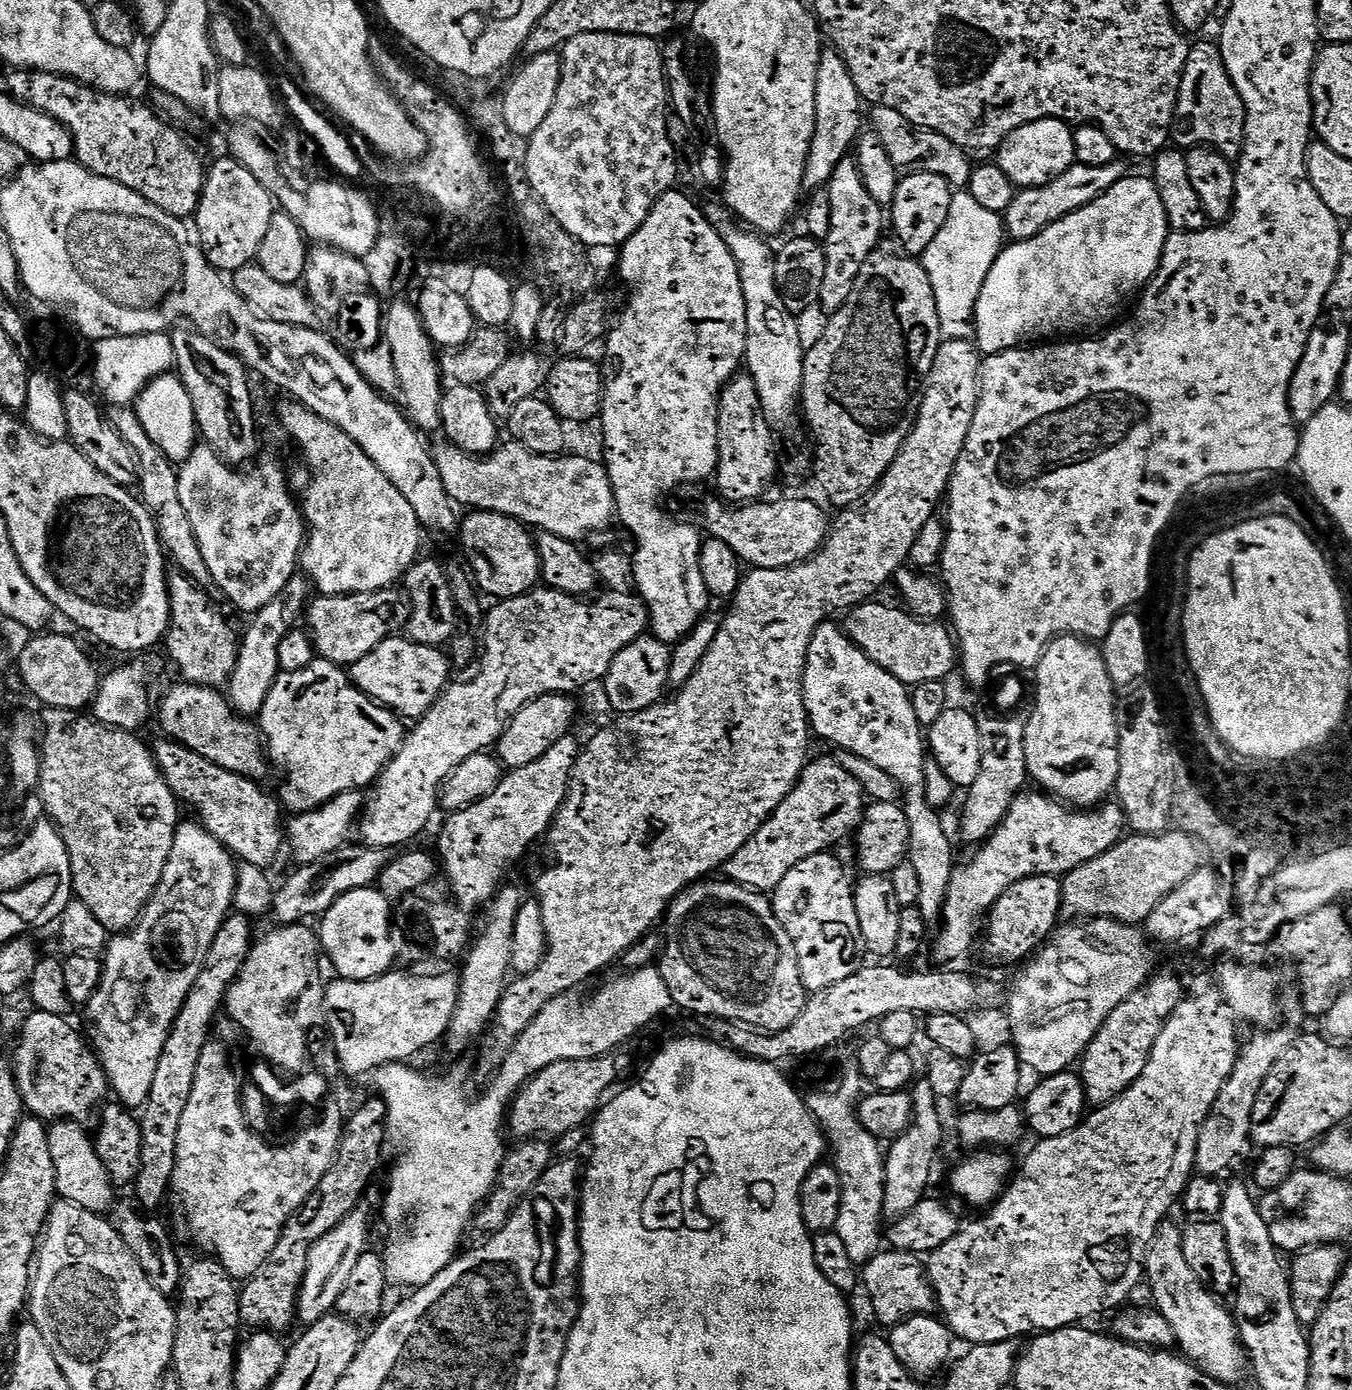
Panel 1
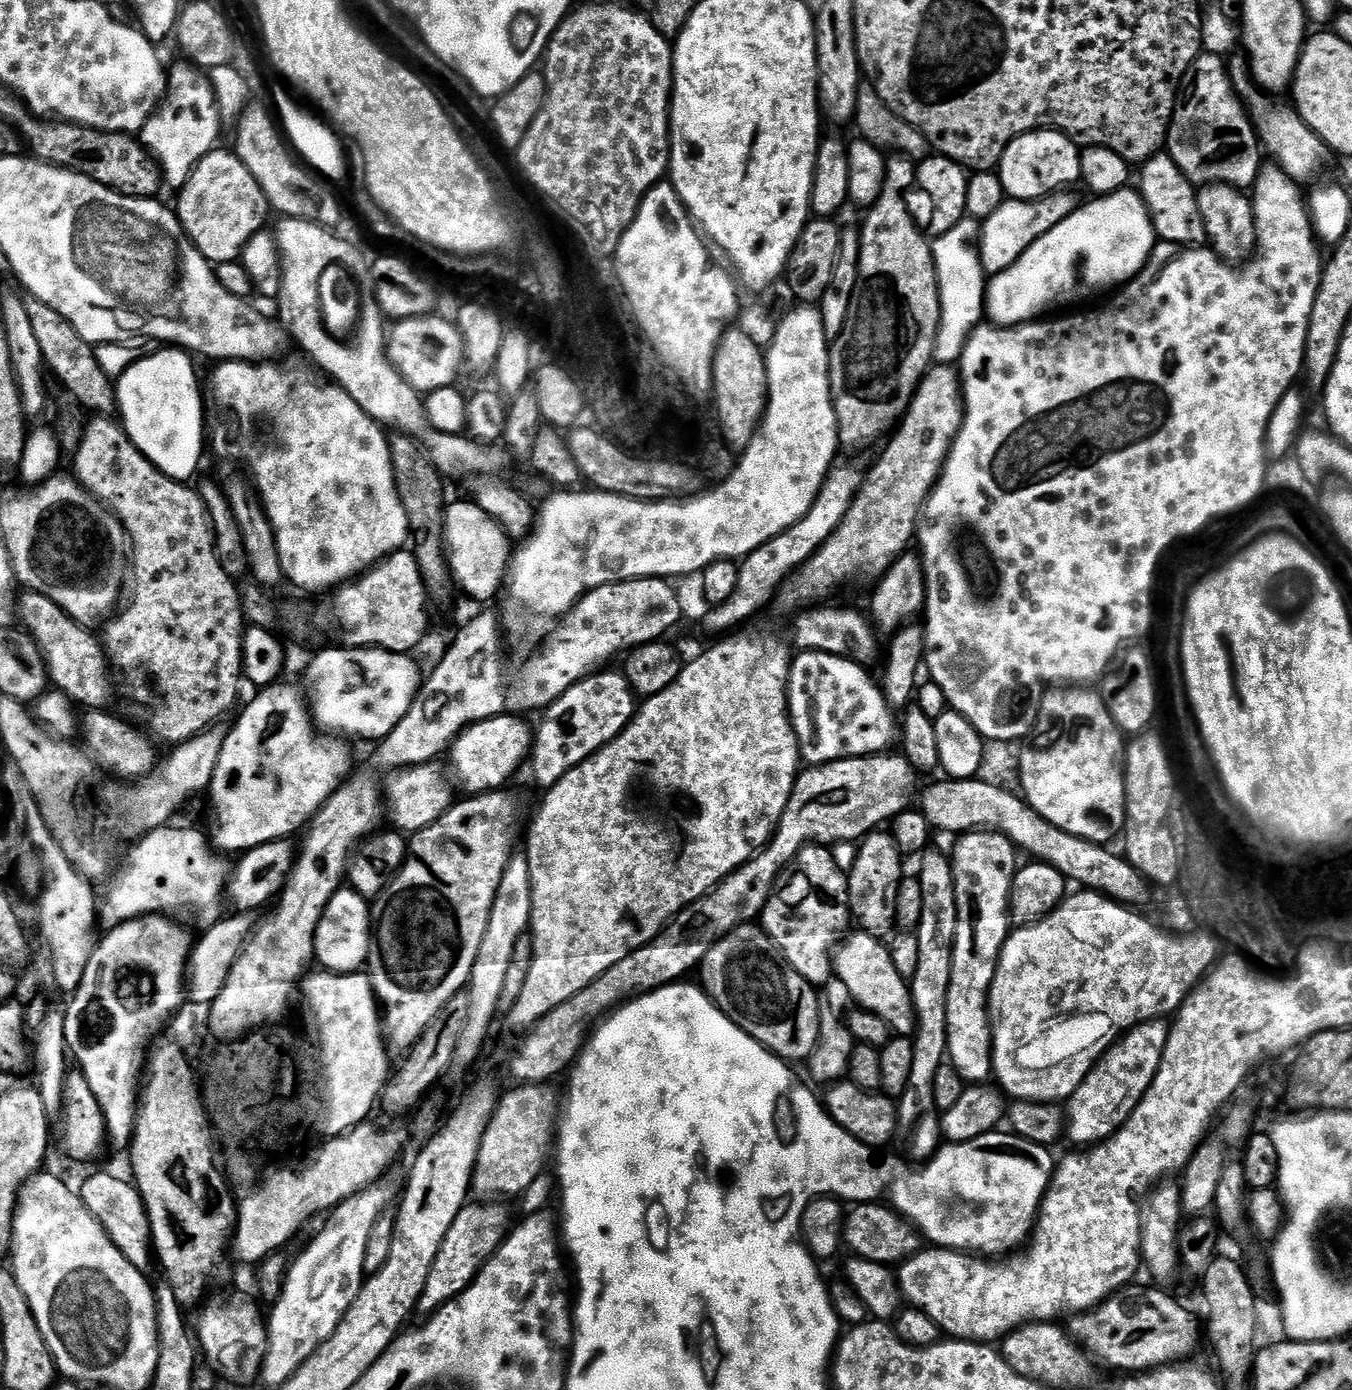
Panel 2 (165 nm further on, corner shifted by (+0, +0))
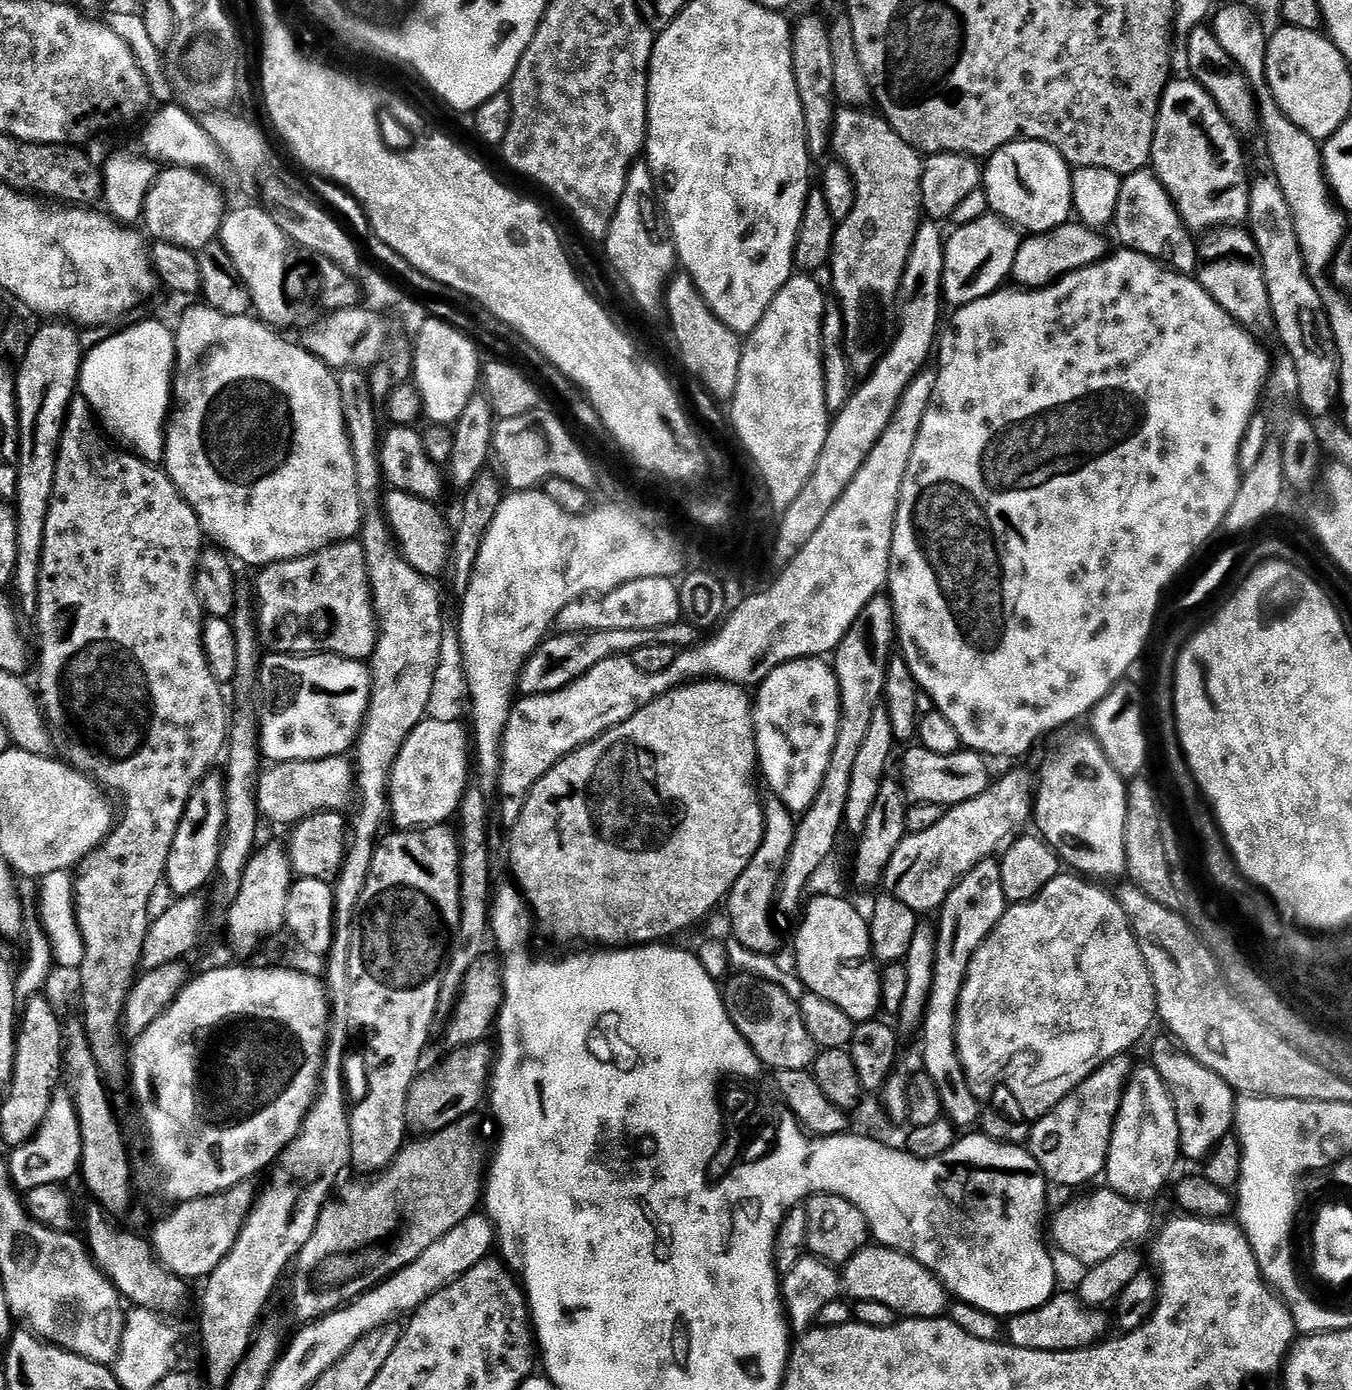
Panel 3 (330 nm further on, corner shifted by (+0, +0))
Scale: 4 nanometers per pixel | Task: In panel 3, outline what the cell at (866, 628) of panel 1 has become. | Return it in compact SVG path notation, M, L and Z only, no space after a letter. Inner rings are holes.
M677 622L665 628L650 630L602 630L601 632L577 632L575 634L552 634L545 639L535 655L528 660L524 668L522 684L532 694L556 692L582 678L588 671L594 670L599 663L617 656L627 657L644 646L661 644L674 646L677 650L691 648L701 643L702 632L696 625Z

